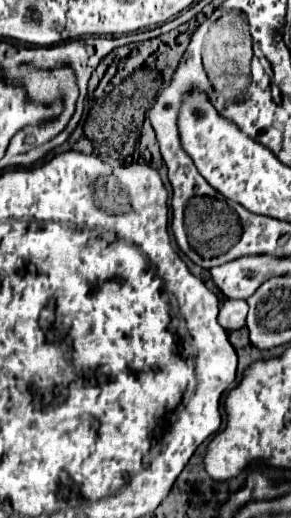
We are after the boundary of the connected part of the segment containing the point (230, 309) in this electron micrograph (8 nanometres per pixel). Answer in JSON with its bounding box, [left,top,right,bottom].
[218,299,248,329]

